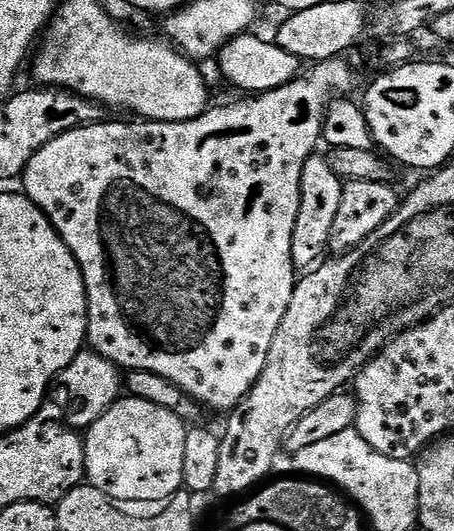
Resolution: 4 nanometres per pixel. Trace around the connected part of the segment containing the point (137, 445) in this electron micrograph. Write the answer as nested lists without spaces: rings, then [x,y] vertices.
[[[120,397],[85,431],[86,481],[116,504],[166,503],[183,486],[187,432],[183,419],[171,410],[157,408],[149,400]]]

